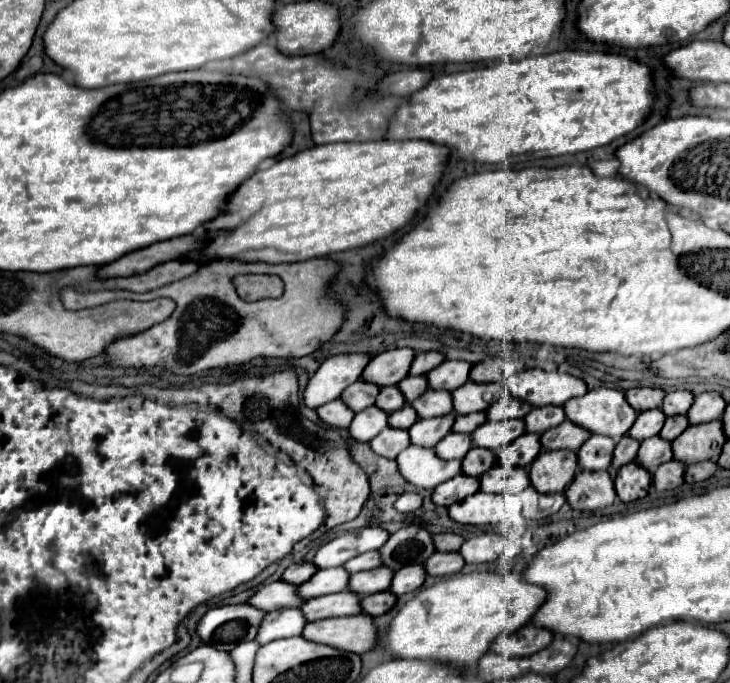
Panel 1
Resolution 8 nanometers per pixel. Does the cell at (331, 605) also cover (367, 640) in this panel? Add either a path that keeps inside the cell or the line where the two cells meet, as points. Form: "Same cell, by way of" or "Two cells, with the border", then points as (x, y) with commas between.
Two cells, with the border (308, 622), (333, 617), (346, 617), (351, 615), (358, 615), (362, 612)

